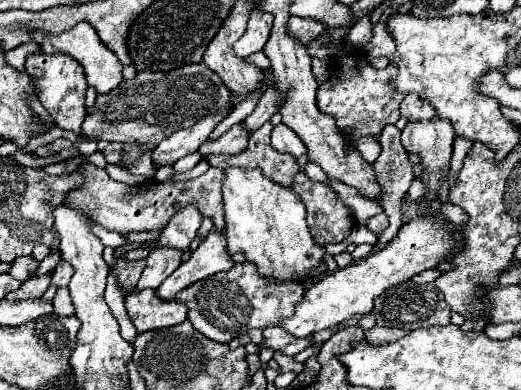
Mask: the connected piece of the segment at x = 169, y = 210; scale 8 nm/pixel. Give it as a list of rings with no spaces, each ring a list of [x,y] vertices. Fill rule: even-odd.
[[[83,163],[81,171],[85,173],[85,181],[79,189],[69,191],[65,201],[75,201],[75,205],[83,205],[83,209],[95,209],[95,223],[109,231],[117,231],[121,235],[139,233],[139,231],[159,231],[165,229],[171,217],[183,211],[187,205],[195,205],[201,217],[209,217],[215,225],[215,231],[225,231],[225,205],[223,205],[223,181],[225,171],[211,167],[197,179],[179,181],[179,183],[159,183],[145,181],[143,185],[125,185],[113,181],[105,169],[95,167],[93,163]]]

